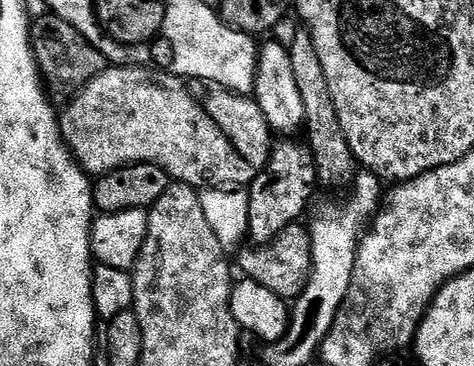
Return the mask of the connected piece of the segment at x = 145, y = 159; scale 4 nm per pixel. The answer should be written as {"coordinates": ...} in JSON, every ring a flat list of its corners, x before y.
{"coordinates":[[128,66,106,68,105,72,97,71,73,95,77,96,65,106,64,113,62,110,58,116,63,143,89,177,99,178,105,172,115,172,129,164,151,164,153,168,159,168,165,177,193,184,196,188,204,188,207,184,236,186,236,176,240,176,240,172,236,172,236,156,232,156,232,148,224,144,224,136,208,124,208,116,204,116,188,96,168,92,168,84,164,82,151,84,138,73,131,72]]}

